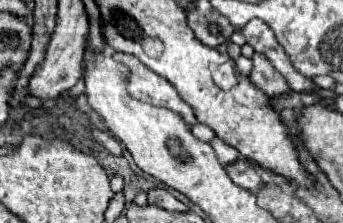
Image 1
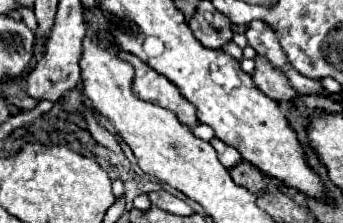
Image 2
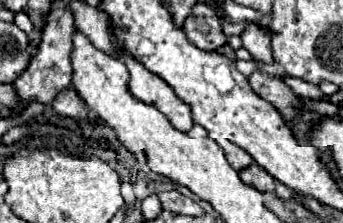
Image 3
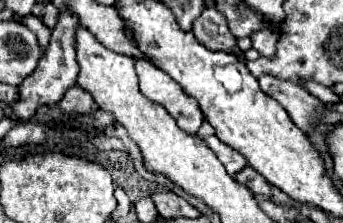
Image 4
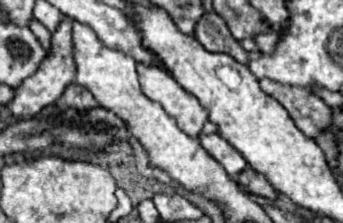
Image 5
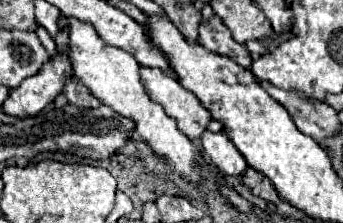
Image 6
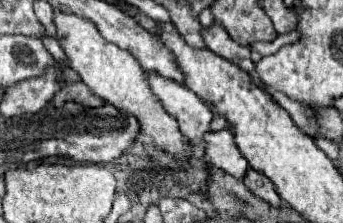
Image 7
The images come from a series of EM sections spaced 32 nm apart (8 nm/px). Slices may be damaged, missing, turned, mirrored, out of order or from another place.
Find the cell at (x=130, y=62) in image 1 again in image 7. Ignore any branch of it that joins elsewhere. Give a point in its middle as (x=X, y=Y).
(x=194, y=117)

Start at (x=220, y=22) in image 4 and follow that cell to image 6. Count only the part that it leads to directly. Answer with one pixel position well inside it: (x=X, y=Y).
(x=214, y=36)

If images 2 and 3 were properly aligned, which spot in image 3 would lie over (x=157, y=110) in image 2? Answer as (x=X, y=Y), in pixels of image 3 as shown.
(x=150, y=111)

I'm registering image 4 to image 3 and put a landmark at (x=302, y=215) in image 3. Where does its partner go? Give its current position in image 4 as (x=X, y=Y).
(x=295, y=216)

